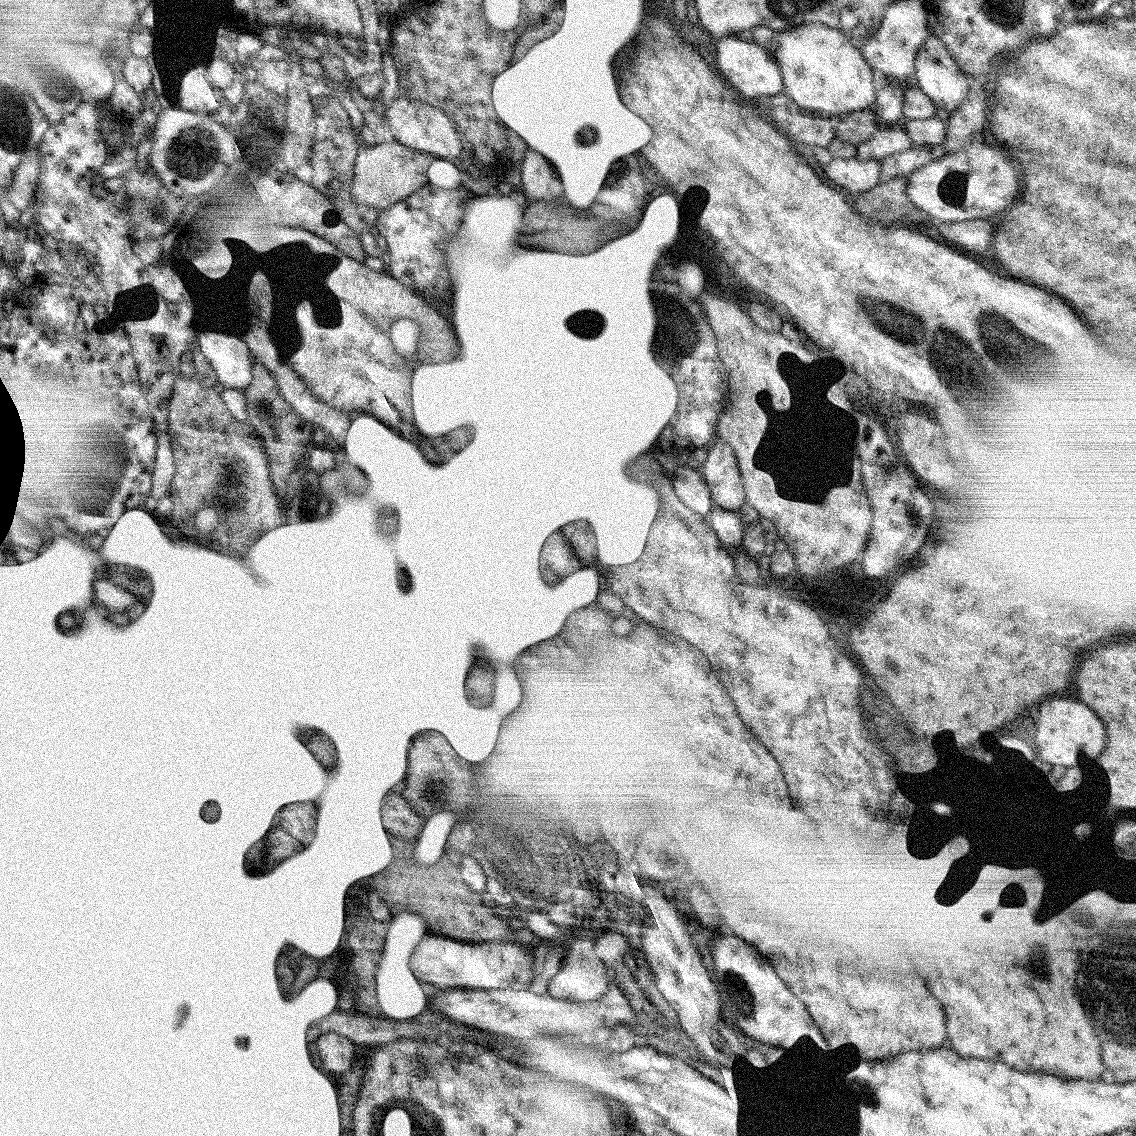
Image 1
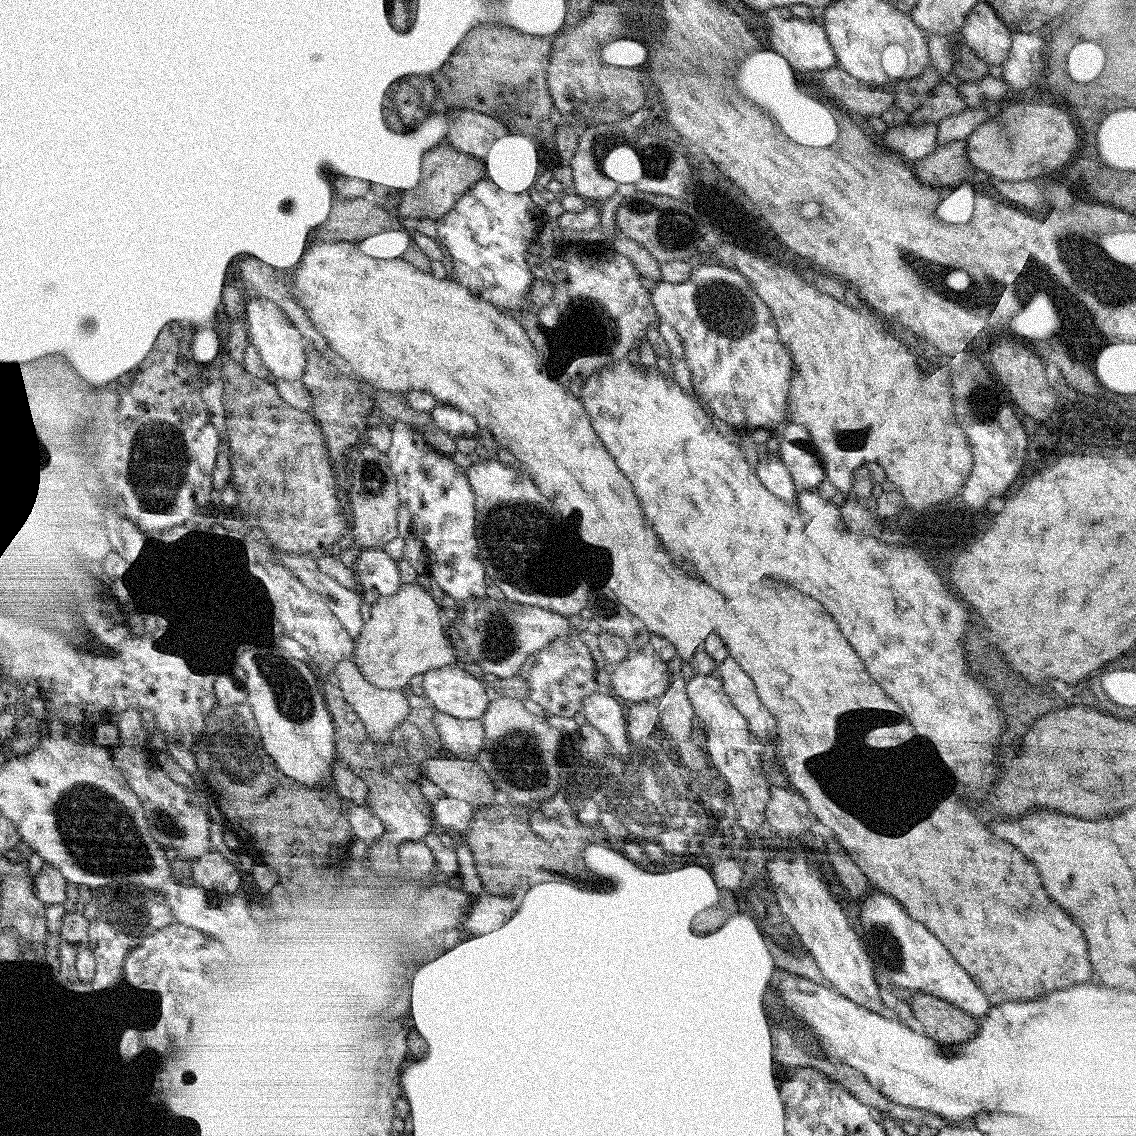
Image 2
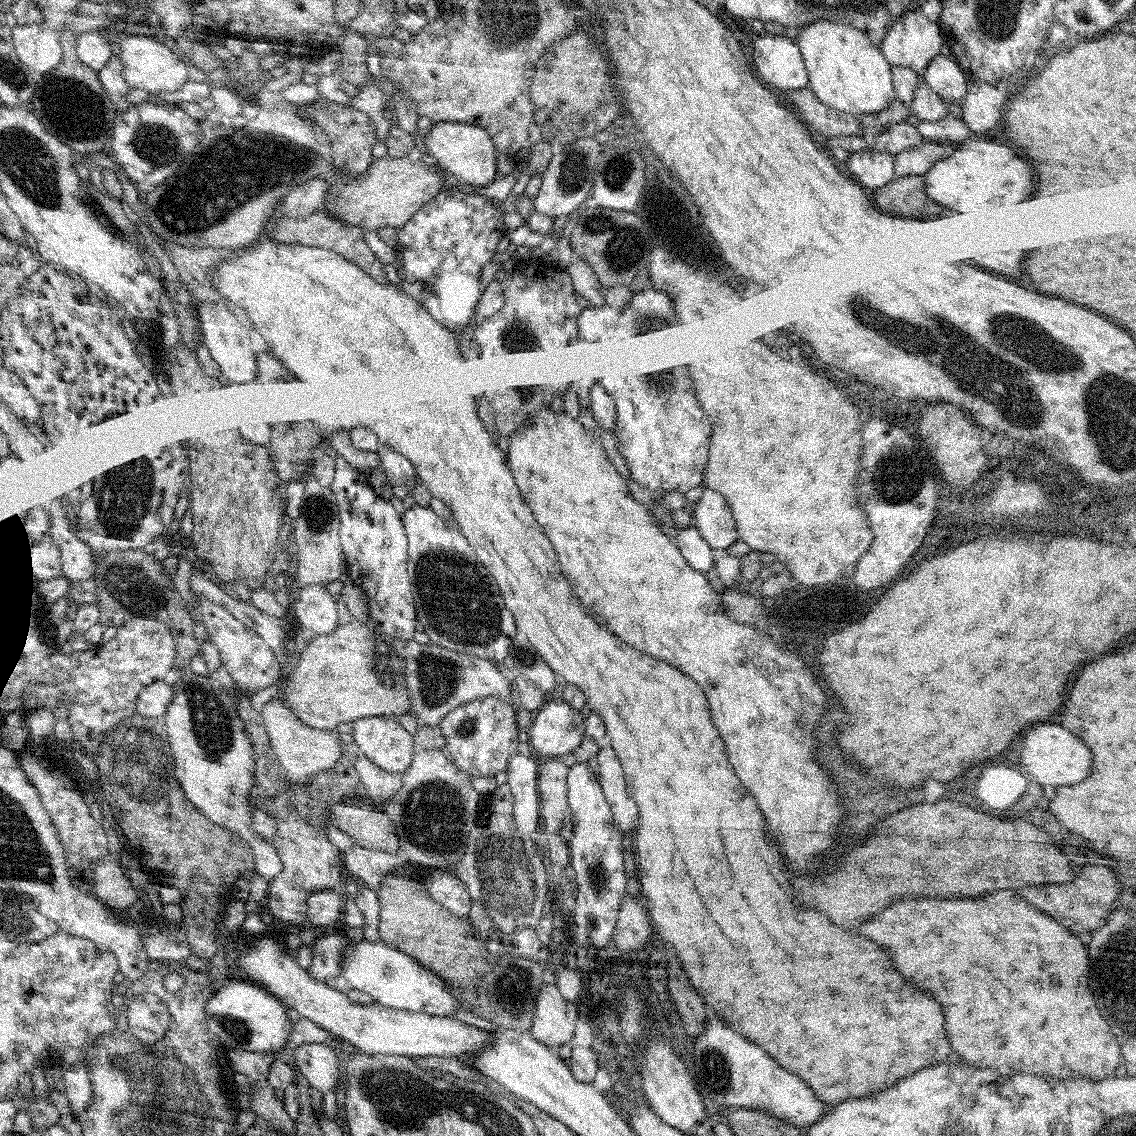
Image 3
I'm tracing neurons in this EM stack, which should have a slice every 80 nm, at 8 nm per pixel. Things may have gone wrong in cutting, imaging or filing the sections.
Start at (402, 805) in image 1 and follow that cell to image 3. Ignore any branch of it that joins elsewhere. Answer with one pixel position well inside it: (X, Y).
(374, 830)

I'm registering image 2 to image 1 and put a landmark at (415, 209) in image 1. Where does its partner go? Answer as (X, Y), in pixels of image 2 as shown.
(472, 213)

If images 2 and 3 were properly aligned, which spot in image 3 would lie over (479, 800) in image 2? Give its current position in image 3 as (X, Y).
(390, 854)

